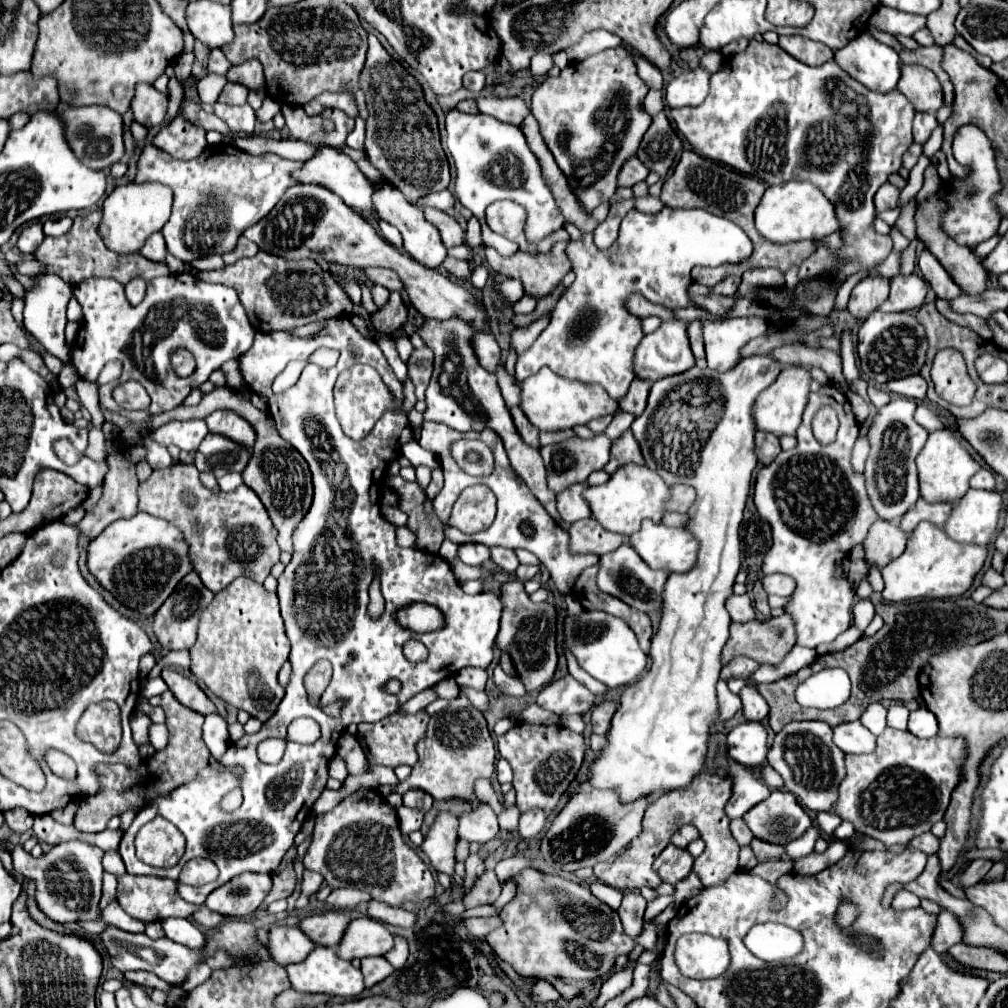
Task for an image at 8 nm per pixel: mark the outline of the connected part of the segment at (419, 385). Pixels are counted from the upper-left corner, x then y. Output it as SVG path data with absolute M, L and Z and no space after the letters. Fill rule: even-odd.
M430 348L414 350L408 360L408 376L412 376L418 400L424 400L424 392L430 384L432 370L434 370L434 352Z

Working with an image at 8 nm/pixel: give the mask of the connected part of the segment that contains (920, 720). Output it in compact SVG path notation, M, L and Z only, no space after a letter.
M920 706L918 710L910 712L910 720L908 720L908 730L918 736L918 738L932 738L938 732L938 722L936 716L926 708Z

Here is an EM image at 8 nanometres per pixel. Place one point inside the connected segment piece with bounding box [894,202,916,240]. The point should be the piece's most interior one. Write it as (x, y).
(905, 223)

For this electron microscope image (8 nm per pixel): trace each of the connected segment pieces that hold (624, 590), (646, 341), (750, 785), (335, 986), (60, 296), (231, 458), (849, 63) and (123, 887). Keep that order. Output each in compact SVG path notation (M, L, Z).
M630 544L620 546L618 550L614 550L612 554L604 554L600 558L600 574L598 574L598 586L600 590L604 590L610 596L620 598L622 602L626 602L628 606L652 614L652 612L660 612L664 602L662 602L662 592L664 592L664 584L668 580L668 570L654 570L650 568Z
M684 320L662 322L658 330L654 330L652 334L646 334L642 338L642 342L636 348L636 358L634 358L634 372L636 372L638 378L654 382L654 380L660 380L664 376L680 374L680 372L684 372L684 370L694 366L694 354L690 350L686 326L688 324Z
M716 754L714 762L716 766L724 768L728 778L732 780L732 796L726 804L726 816L730 820L742 818L742 814L770 796L770 788L766 786L766 782L762 782L752 770L734 762L730 756Z
M316 946L312 950L312 954L308 954L306 960L296 962L296 964L288 964L286 970L288 970L288 978L292 982L292 988L300 990L300 992L322 992L322 994L330 994L330 996L356 998L366 988L362 972L358 968L354 968L348 960L340 958L336 954L336 950L328 948L328 946Z
M42 274L36 276L36 288L28 290L24 296L24 328L56 358L62 362L70 362L70 350L64 340L64 326L66 326L66 304L72 296L72 286L66 284L56 274Z
M210 432L196 454L196 468L212 472L216 478L224 476L226 472L242 472L252 456L250 446L242 446L222 434Z
M860 34L842 50L836 50L834 60L870 90L886 94L898 86L902 68L898 52L876 42L870 34Z
M132 874L118 876L118 902L124 908L124 912L142 922L158 922L170 916L188 918L198 910L198 906L192 906L190 902L178 898L178 882L158 876L132 876Z

